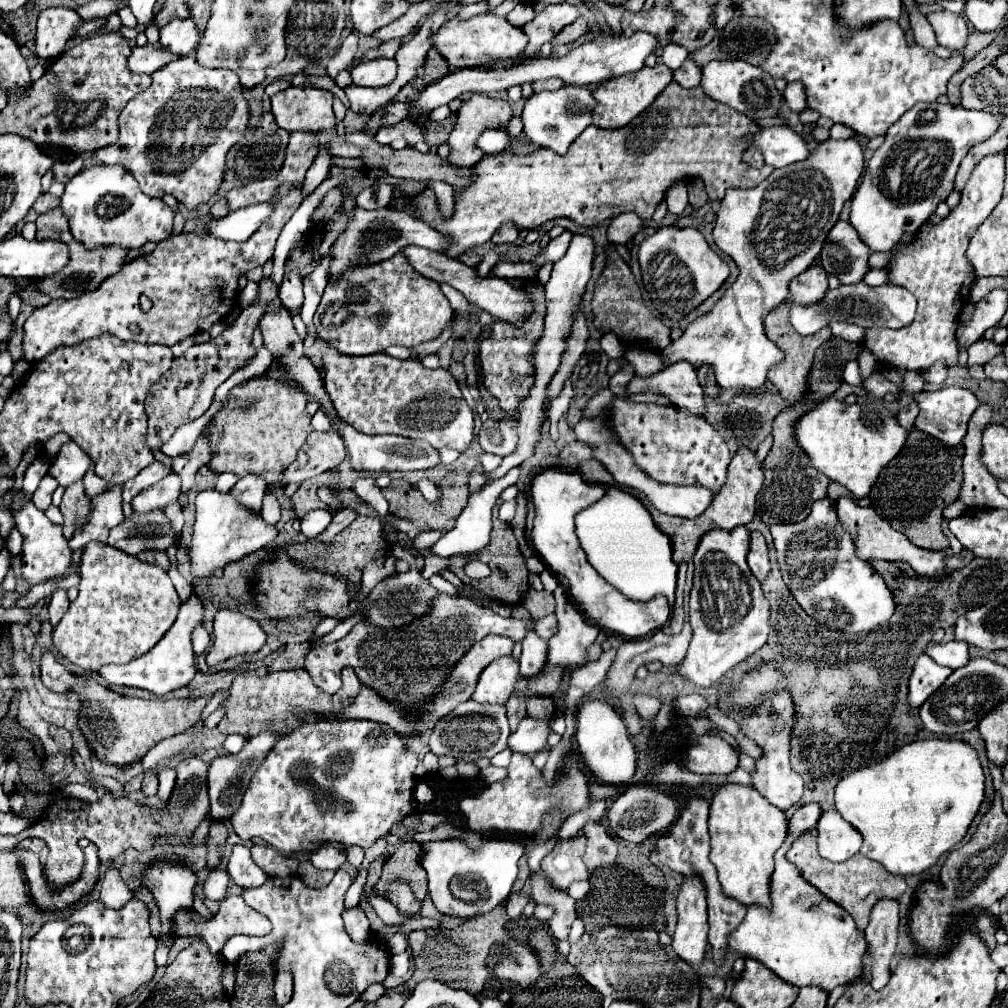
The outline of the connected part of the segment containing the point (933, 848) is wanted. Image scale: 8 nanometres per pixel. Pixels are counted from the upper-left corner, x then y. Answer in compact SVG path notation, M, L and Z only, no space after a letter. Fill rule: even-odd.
M929 738L905 744L889 758L845 776L835 788L835 806L837 812L861 832L863 856L879 862L891 874L913 876L931 868L943 852L965 836L983 802L983 782L979 756L967 742L955 738Z

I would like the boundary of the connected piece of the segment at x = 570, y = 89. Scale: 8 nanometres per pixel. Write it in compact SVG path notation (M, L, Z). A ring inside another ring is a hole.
M563 86L555 92L539 92L527 98L523 108L523 132L527 138L541 148L551 148L557 154L565 154L571 142L591 124L591 114L595 108L595 100L591 96L589 88L577 88L577 86Z

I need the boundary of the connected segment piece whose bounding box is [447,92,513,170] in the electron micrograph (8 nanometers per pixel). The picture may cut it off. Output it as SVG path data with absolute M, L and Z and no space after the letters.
M473 92L473 94L469 94L463 100L463 106L457 112L455 128L449 134L449 142L447 142L451 146L451 152L449 152L449 158L447 158L449 164L453 164L453 168L457 168L457 170L471 168L483 156L483 150L477 148L477 138L483 132L487 132L487 130L501 130L501 126L505 122L509 122L511 118L513 118L513 110L511 110L511 104L507 100L493 98L493 96L485 94L485 92Z

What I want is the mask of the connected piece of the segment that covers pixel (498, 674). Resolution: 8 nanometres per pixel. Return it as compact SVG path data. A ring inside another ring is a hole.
M511 656L499 658L481 672L471 700L479 704L505 704L513 692L517 678L519 664Z

